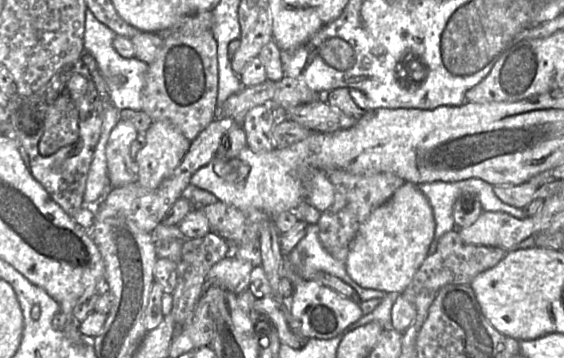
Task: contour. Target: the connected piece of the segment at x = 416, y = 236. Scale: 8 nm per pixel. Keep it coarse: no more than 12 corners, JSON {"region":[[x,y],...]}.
{"region":[[406,182],[360,226],[345,268],[402,294],[428,256],[432,207]]}

